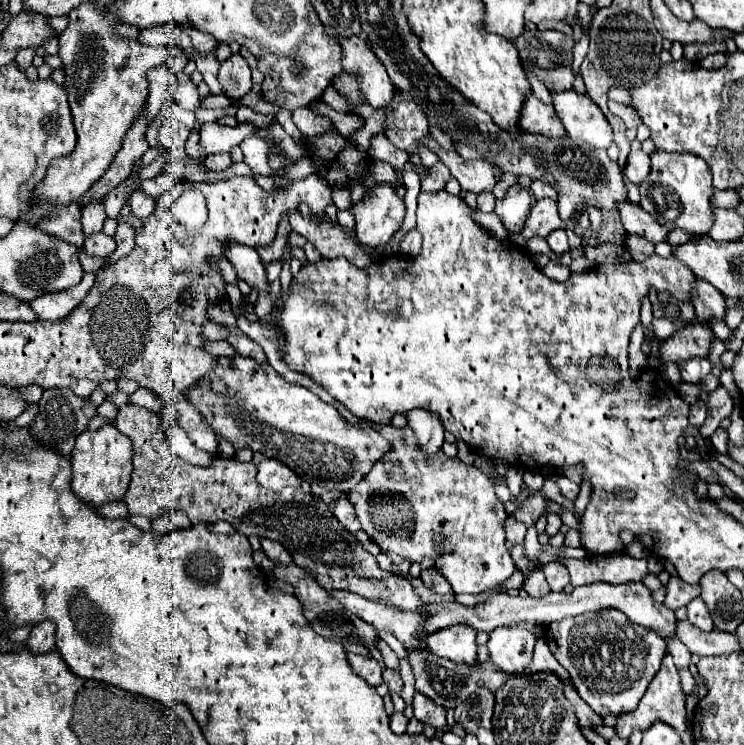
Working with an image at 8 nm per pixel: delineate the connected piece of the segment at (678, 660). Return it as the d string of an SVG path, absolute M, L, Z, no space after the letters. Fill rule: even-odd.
M668 639L668 651L672 651L674 657L674 665L678 669L688 669L690 665L690 651L688 647L684 647L684 643L680 643L680 639Z

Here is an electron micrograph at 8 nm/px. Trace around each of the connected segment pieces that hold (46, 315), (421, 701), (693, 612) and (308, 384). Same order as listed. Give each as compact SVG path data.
M84 273L82 281L76 287L70 287L68 291L40 295L40 299L34 299L28 305L32 307L32 311L36 311L38 319L50 319L50 321L64 319L76 305L82 303L94 281L96 281L94 273Z
M416 693L414 695L414 717L426 725L432 725L436 729L446 727L446 711L442 707L436 707L436 703L432 703L432 699L424 699L424 695Z
M698 597L692 599L686 609L688 609L688 621L692 625L696 625L702 631L712 631L714 629L712 617L708 615L708 607L704 607L704 601L702 599L698 599Z
M238 317L238 327L242 333L246 333L250 339L254 339L268 355L268 363L272 367L276 367L276 371L280 375L284 375L288 381L292 383L300 383L306 389L312 389L312 393L316 393L318 397L322 397L328 403L334 403L334 407L340 411L340 415L344 415L344 419L350 419L352 423L364 423L364 419L352 415L352 411L348 411L340 401L332 399L332 395L328 395L328 391L324 391L324 387L320 387L314 379L308 379L308 375L300 375L298 371L292 371L284 359L280 359L280 343L284 343L284 335L276 335L276 331L272 331L272 327L268 327L262 321L248 321L246 317Z

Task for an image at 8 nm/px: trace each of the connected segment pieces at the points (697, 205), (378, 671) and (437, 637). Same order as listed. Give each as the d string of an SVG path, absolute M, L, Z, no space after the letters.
M652 153L652 173L640 187L642 201L640 205L650 211L650 215L668 231L684 229L688 233L706 235L714 223L714 207L712 207L712 169L704 163L704 159L690 153Z
M348 653L348 663L356 671L356 675L360 675L368 685L376 687L382 683L382 667L378 665L376 659L368 659L362 655Z
M464 623L456 627L446 627L428 637L428 647L438 657L446 657L454 663L474 663L476 661L476 635L472 627L464 627Z

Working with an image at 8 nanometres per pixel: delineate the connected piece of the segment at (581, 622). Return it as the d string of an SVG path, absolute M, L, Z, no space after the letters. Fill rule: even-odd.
M604 609L548 625L548 647L570 673L578 695L602 717L636 709L666 655L666 641L652 629L632 623L622 611Z

